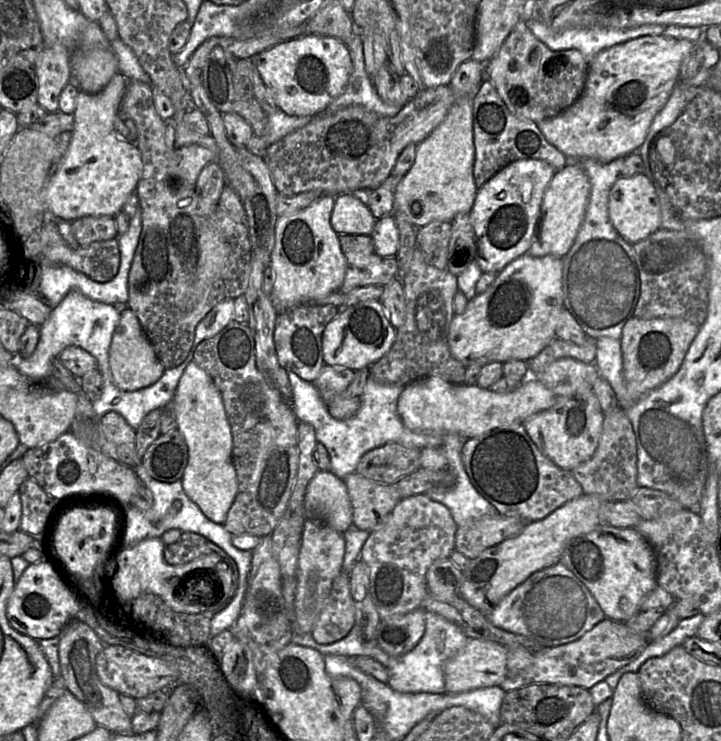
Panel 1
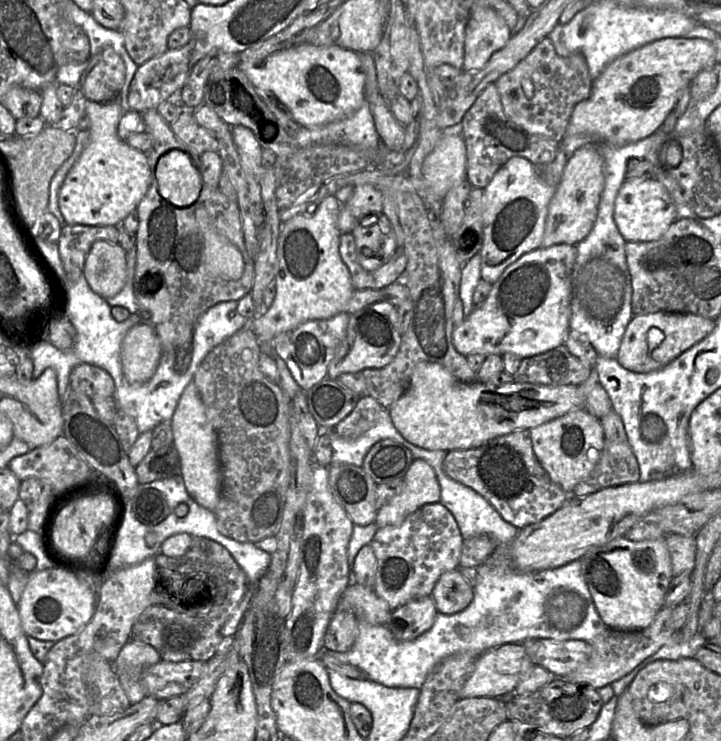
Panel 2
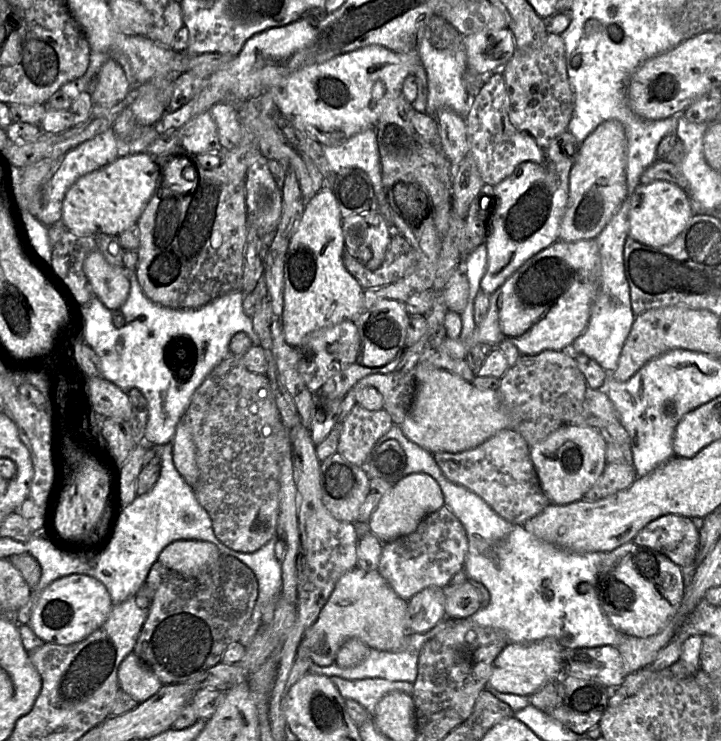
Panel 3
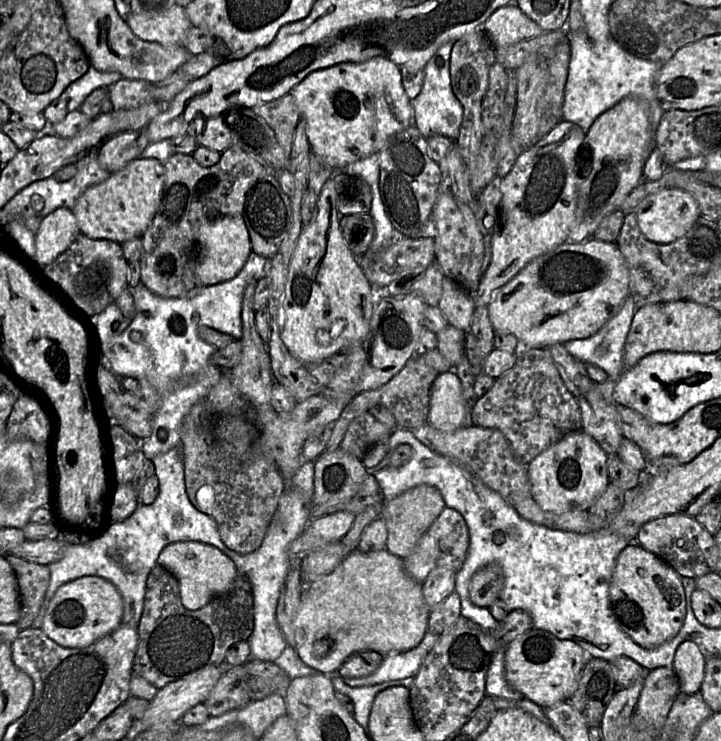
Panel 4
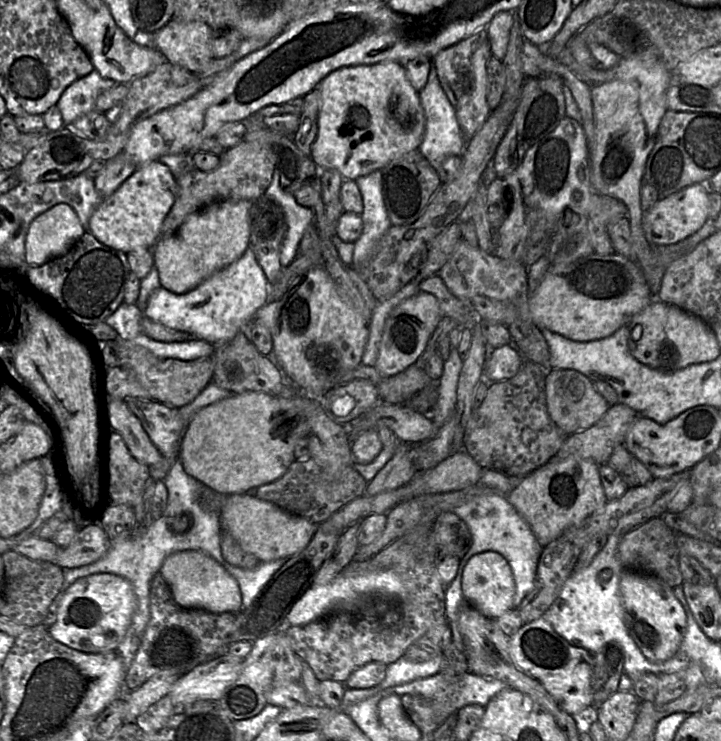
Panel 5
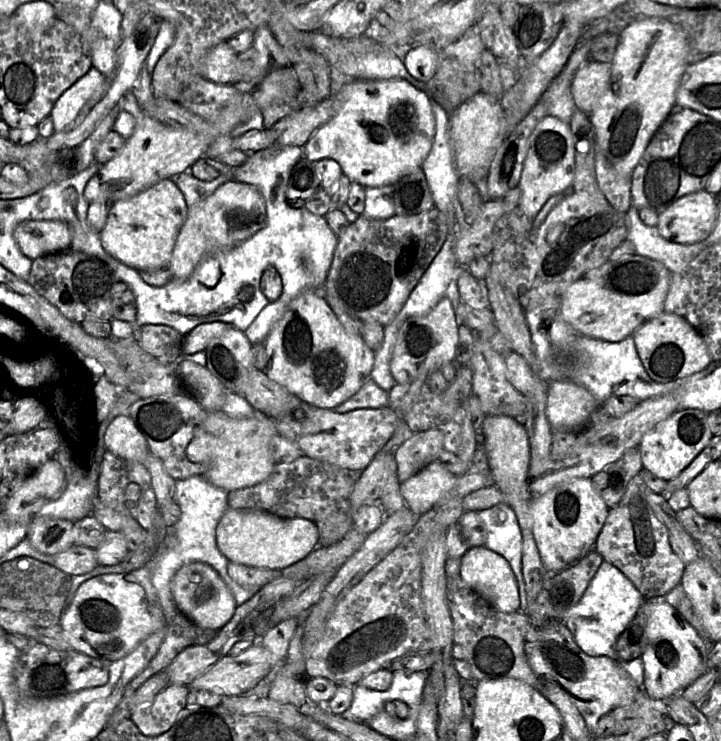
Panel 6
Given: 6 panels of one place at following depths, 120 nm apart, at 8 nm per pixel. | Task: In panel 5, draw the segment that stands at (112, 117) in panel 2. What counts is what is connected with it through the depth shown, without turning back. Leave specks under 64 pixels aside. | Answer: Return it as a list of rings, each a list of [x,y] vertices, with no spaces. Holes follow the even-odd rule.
[[[159,160],[151,161],[138,167],[113,194],[102,198],[89,220],[88,231],[101,243],[125,253],[140,248],[152,249],[160,238],[163,223],[175,202],[176,195],[176,179],[169,168]]]

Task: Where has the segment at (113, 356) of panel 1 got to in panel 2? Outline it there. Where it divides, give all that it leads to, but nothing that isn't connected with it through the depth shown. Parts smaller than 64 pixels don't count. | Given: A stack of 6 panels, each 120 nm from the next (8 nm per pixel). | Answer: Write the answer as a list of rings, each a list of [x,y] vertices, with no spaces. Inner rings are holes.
[[[140,322],[125,335],[121,360],[130,383],[144,383],[156,372],[162,356],[160,338],[150,323]]]

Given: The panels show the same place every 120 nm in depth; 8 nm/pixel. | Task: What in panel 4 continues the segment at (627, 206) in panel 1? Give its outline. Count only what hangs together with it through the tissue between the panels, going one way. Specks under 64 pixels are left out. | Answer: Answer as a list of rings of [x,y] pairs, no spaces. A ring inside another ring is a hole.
[[[666,188],[649,195],[634,212],[642,234],[647,240],[657,244],[670,244],[676,241],[691,229],[701,215],[695,197],[680,188]]]

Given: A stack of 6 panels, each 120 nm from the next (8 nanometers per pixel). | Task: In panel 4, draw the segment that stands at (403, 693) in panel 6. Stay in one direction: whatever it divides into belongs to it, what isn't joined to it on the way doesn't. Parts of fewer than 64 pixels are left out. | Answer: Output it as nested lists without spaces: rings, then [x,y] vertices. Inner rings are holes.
[[[426,631],[422,641],[415,648],[384,656],[381,666],[365,677],[343,678],[338,672],[323,673],[323,675],[327,678],[340,678],[352,687],[372,686],[387,681],[415,677],[438,638],[439,636]]]

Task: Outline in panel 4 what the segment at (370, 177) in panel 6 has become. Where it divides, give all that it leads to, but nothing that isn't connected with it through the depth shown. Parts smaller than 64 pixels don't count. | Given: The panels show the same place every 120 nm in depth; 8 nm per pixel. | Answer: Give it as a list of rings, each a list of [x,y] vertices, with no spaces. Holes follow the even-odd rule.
[[[383,56],[313,71],[290,94],[306,121],[312,152],[335,171],[379,153],[392,135],[413,123],[412,101],[403,87],[401,68]]]

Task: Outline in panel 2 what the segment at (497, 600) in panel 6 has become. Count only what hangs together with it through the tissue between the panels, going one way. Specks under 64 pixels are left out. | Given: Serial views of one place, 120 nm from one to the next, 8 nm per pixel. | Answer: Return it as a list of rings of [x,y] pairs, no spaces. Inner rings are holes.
[[[457,568],[440,576],[431,597],[438,613],[452,615],[471,603],[474,591]]]

